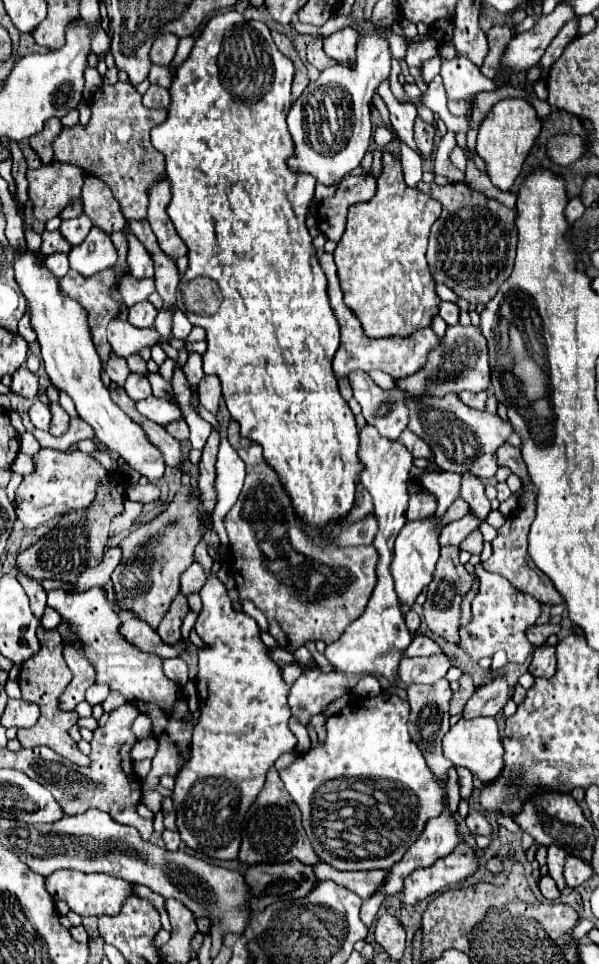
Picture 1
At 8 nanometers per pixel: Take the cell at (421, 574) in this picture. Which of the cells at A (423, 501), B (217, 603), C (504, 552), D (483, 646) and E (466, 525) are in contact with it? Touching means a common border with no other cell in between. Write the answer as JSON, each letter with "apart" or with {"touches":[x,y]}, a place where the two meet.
{"A":{"touches":[420,519]},"B":"apart","C":"apart","D":"apart","E":{"touches":[447,525]}}

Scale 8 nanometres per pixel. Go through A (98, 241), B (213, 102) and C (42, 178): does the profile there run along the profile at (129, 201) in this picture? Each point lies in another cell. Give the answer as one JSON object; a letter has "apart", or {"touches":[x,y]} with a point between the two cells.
{"A":"apart","B":{"touches":[157,148]},"C":{"touches":[72,164]}}

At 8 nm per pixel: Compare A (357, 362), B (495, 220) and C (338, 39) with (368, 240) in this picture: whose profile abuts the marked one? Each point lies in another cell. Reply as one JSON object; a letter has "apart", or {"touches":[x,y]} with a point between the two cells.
{"A":{"touches":[358,317]},"B":{"touches":[430,230]},"C":"apart"}

